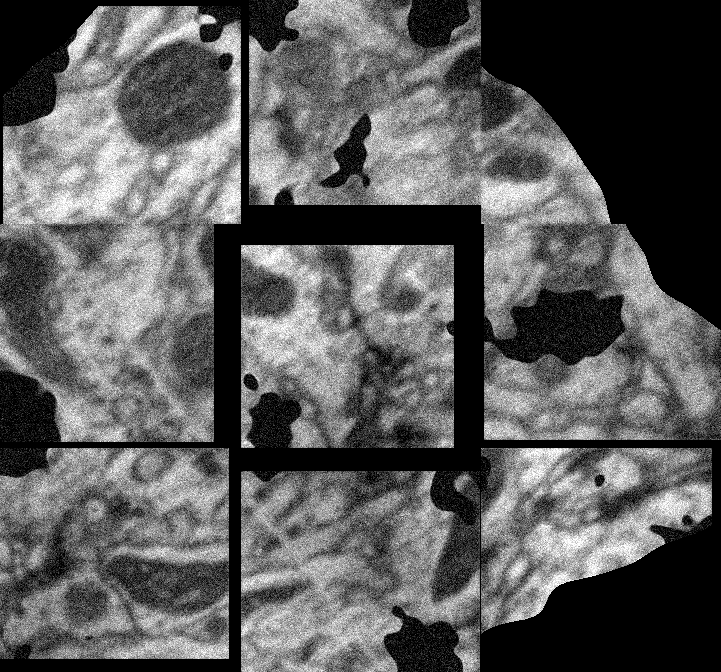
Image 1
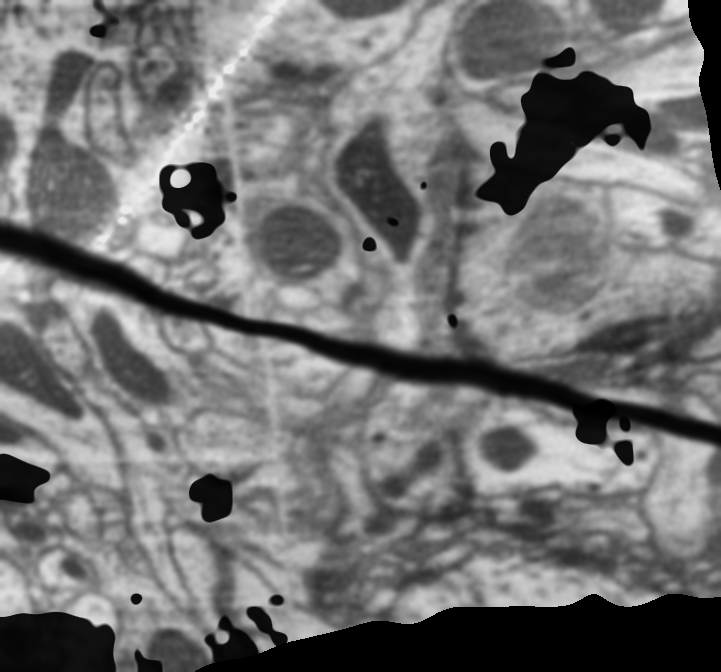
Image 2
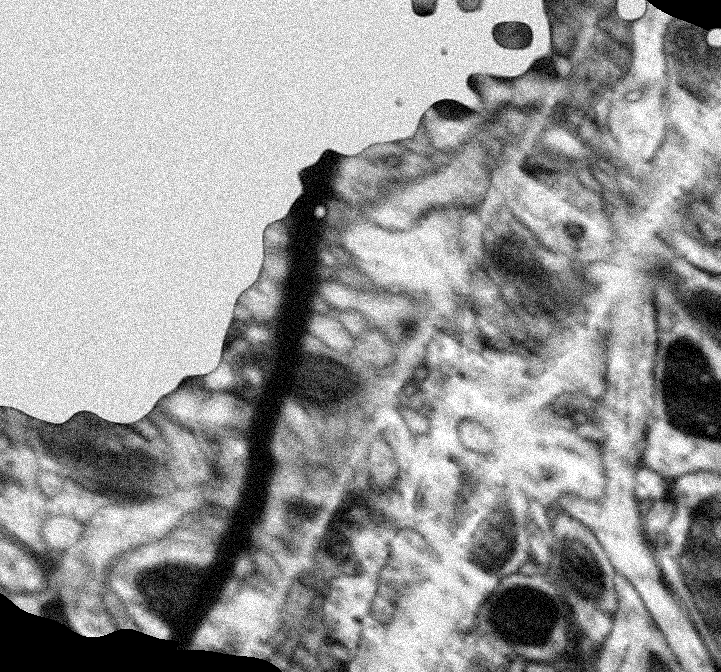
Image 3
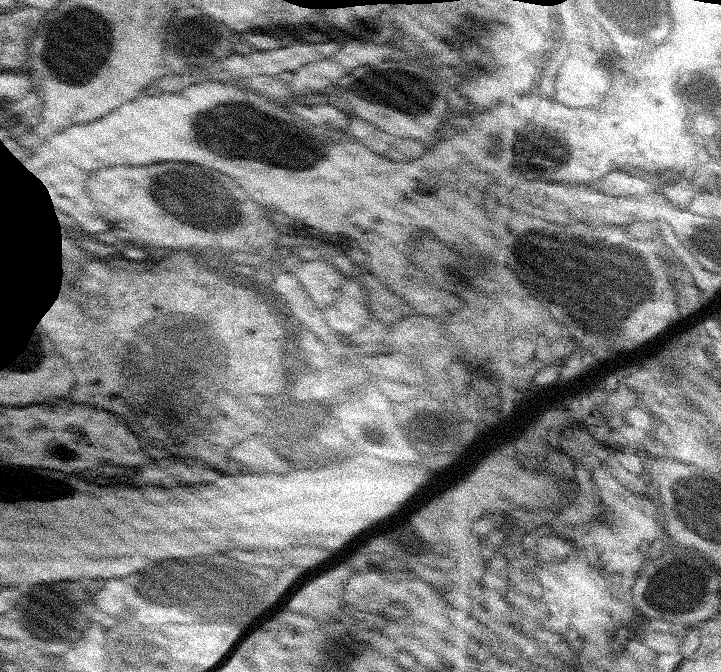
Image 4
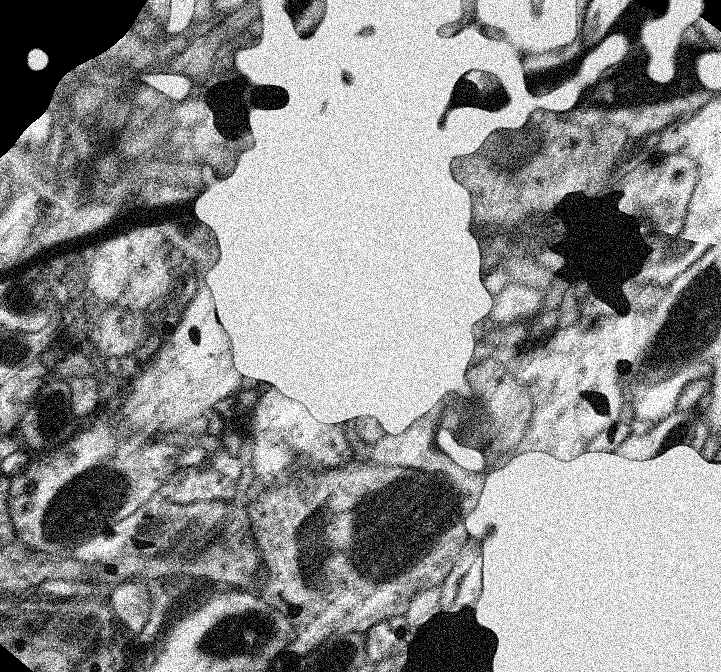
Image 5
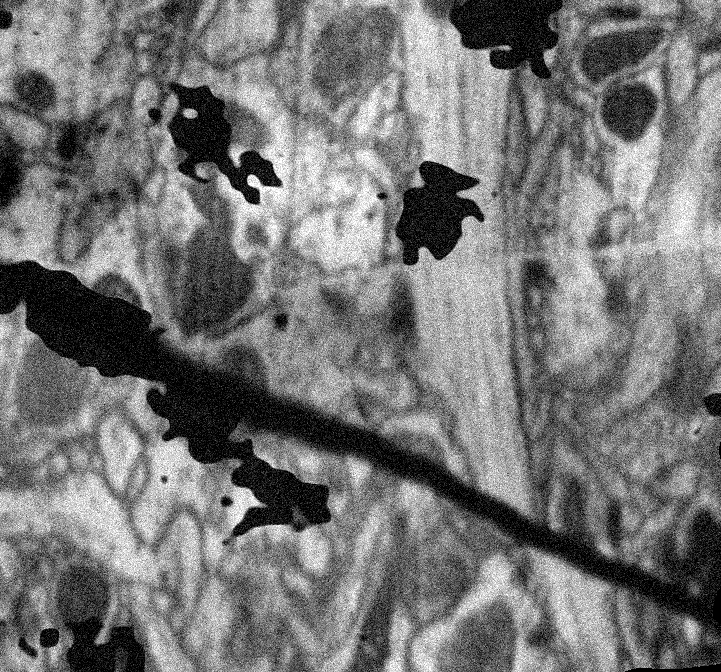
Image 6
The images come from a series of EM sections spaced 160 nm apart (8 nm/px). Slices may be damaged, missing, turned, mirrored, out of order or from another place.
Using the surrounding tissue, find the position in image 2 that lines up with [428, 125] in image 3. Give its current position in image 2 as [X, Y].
[378, 481]

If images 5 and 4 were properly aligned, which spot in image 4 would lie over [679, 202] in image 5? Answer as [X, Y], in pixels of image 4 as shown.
[134, 174]

